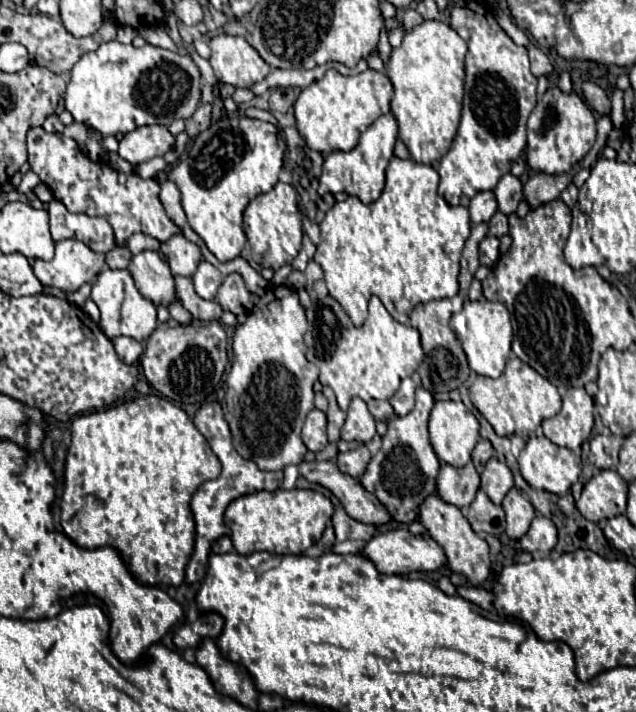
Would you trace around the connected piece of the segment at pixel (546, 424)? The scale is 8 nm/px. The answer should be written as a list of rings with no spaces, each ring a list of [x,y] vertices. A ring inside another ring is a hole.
[[[583,387],[567,389],[561,411],[555,417],[545,419],[541,427],[549,441],[571,451],[581,451],[581,443],[593,429],[593,399]]]

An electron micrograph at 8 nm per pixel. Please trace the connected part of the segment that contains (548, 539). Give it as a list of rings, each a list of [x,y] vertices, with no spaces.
[[[535,517],[531,521],[531,527],[525,533],[525,537],[519,539],[519,545],[523,551],[543,555],[543,557],[547,557],[551,553],[555,543],[557,543],[557,529],[555,529],[553,521],[547,517]]]

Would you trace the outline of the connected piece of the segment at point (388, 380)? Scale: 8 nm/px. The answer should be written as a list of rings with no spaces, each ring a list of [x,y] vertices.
[[[327,295],[325,299],[313,301],[313,305],[307,309],[307,321],[309,321],[309,331],[305,333],[305,347],[307,347],[307,361],[315,363],[319,367],[319,381],[323,385],[329,385],[335,391],[337,403],[343,411],[347,411],[349,403],[353,397],[361,397],[363,401],[367,399],[389,400],[399,387],[399,381],[403,377],[411,377],[423,362],[424,352],[419,341],[419,331],[413,329],[411,325],[403,325],[395,321],[387,309],[383,307],[379,297],[369,299],[369,317],[361,327],[355,327],[349,319],[349,315],[343,311],[343,307]]]

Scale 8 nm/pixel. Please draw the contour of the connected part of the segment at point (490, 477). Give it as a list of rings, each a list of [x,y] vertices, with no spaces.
[[[491,457],[481,473],[481,489],[495,505],[501,505],[505,493],[513,487],[513,475],[505,463]]]

